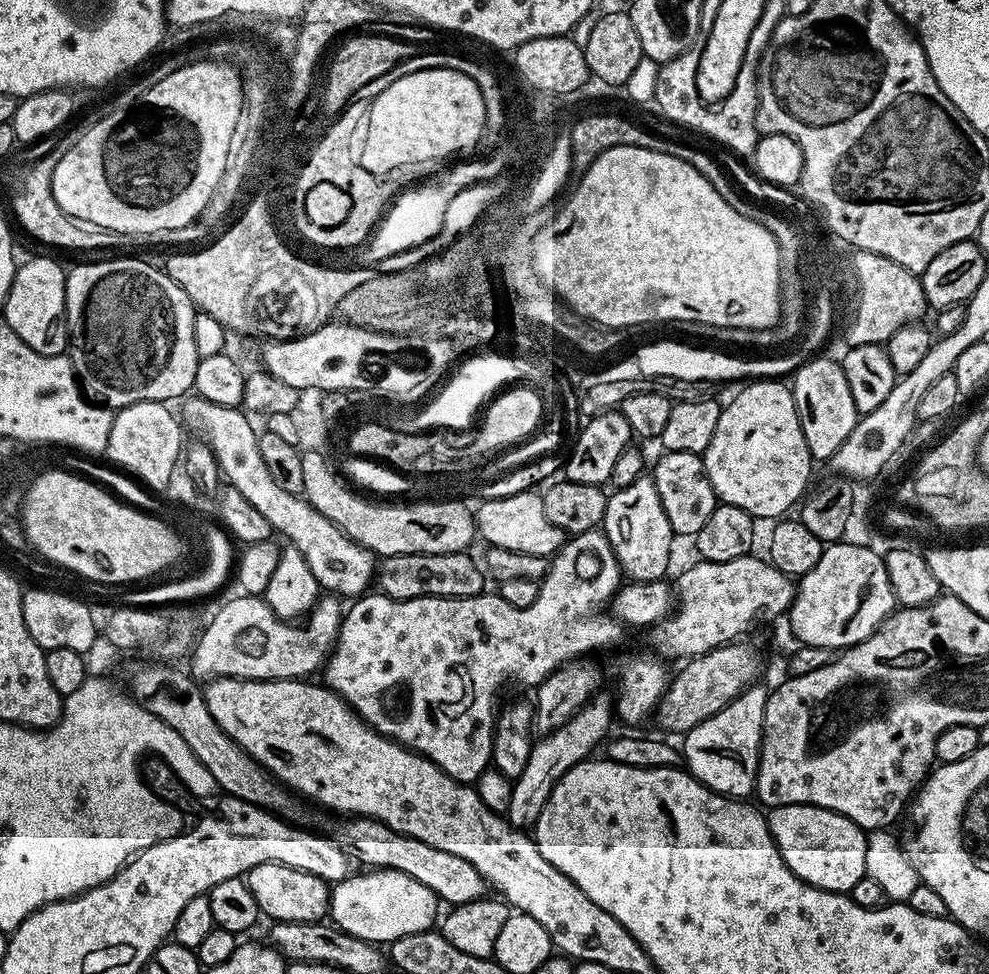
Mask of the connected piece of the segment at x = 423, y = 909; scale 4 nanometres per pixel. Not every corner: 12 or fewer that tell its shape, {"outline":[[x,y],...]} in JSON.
{"outline":[[389,868],[331,889],[330,920],[388,946],[435,925],[430,886]]}

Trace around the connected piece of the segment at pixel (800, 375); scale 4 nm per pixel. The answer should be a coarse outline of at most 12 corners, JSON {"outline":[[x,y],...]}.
{"outline":[[823,355],[790,380],[812,459],[831,461],[858,419],[843,363]]}

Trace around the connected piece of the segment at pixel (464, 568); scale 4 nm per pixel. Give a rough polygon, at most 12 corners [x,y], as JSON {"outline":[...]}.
{"outline":[[467,551],[386,556],[375,587],[395,600],[470,598],[485,573]]}

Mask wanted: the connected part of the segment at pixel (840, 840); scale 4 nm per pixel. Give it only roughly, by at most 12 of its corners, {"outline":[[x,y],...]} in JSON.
{"outline":[[812,804],[778,806],[768,828],[798,878],[851,893],[865,829]]}

